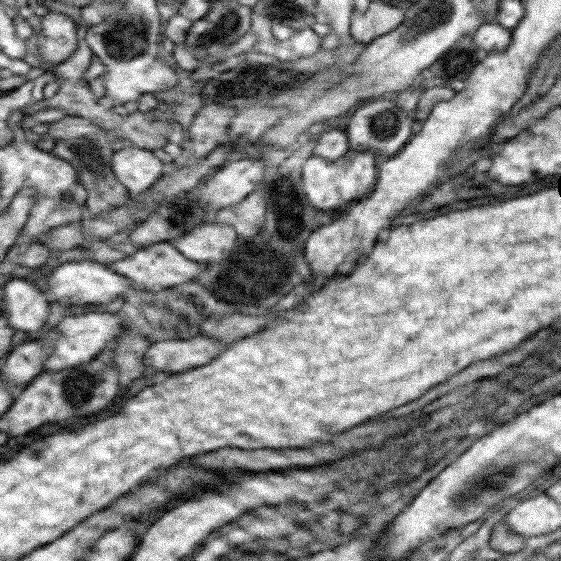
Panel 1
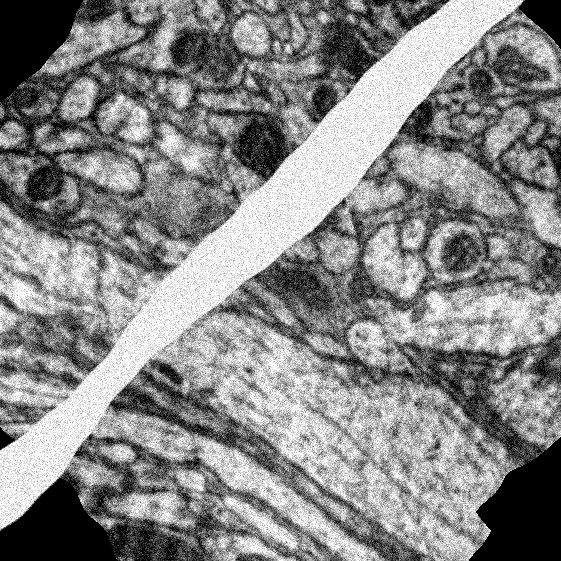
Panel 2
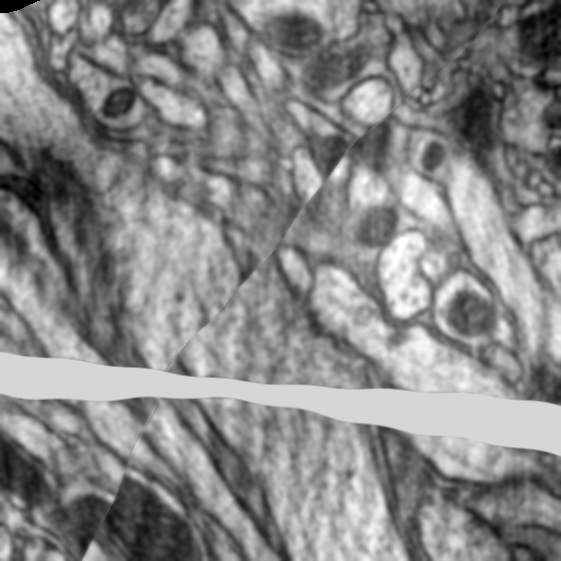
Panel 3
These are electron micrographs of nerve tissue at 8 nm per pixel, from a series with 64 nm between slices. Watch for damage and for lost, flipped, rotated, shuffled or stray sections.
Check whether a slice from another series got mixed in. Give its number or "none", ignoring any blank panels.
none

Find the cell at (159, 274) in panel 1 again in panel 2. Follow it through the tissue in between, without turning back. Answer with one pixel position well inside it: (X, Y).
(204, 161)

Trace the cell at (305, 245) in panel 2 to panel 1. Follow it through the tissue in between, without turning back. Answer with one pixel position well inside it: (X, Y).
(212, 243)

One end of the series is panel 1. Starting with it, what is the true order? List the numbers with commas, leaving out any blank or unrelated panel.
1, 2, 3

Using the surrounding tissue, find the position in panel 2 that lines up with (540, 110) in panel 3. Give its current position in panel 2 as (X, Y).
(398, 17)

